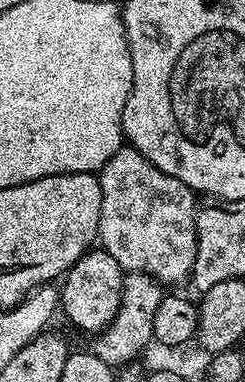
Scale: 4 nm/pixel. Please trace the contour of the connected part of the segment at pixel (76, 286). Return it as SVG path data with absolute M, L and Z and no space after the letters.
M101 247L91 248L89 253L85 253L71 269L67 269L60 281L60 309L72 324L83 329L87 335L93 335L102 332L108 327L108 323L112 323L112 319L116 319L118 308L122 306L122 278L124 271L120 267L120 263L116 263L116 259L112 259L112 255L108 255L108 251Z

